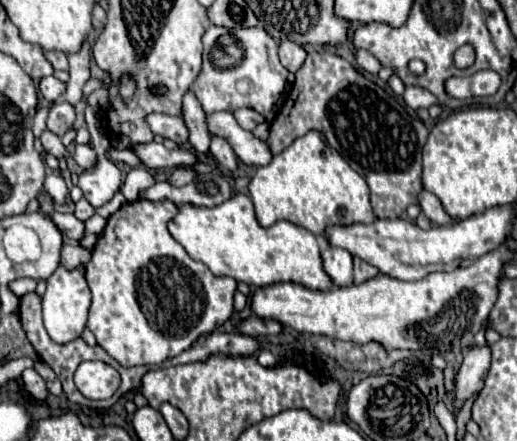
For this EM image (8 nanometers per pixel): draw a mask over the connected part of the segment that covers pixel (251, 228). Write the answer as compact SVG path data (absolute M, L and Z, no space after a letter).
M235 194L215 208L183 204L179 206L179 214L169 222L169 232L193 260L207 264L215 276L231 276L255 288L273 282L295 282L309 290L329 290L333 286L321 266L317 238L287 220L279 220L269 228L259 226L253 202L245 194Z

